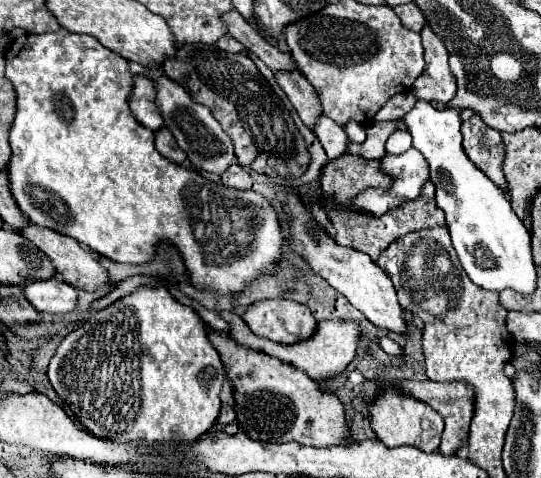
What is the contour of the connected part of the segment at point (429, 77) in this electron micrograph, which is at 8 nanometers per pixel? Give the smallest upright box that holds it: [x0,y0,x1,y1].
[411,25,457,103]

